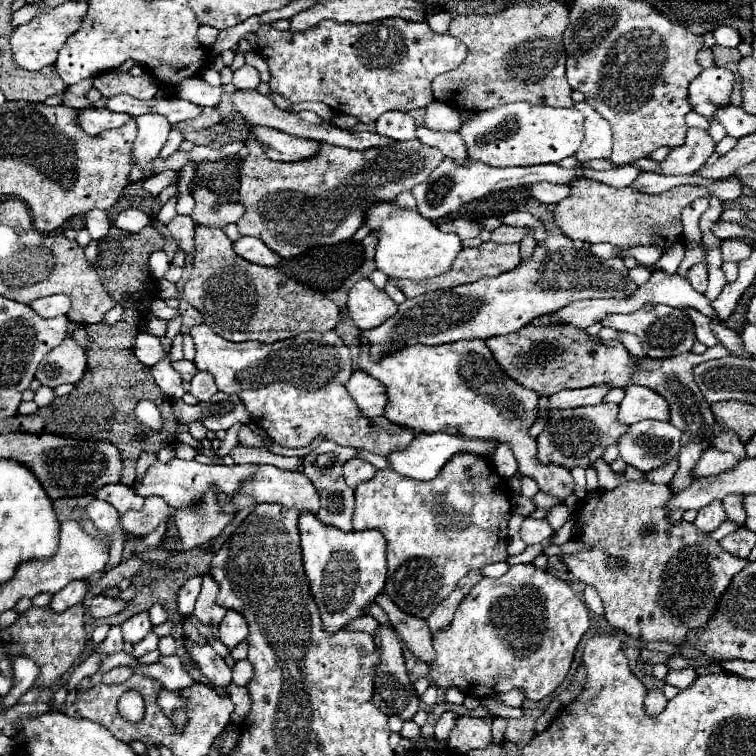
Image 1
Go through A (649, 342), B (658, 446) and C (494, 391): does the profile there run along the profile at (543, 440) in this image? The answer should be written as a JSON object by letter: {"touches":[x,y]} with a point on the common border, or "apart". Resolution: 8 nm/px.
{"A":"apart","B":{"touches":[622,434]},"C":{"touches":[545,463]}}

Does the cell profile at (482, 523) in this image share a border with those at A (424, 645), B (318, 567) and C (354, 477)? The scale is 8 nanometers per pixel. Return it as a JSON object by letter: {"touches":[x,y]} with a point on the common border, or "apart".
{"A":{"touches":[401,609]},"B":{"touches":[385,551]},"C":{"touches":[366,481]}}

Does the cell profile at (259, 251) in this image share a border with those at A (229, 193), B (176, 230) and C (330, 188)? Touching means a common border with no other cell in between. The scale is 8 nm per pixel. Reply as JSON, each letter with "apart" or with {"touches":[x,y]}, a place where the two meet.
{"A":"apart","B":"apart","C":{"touches":[264,243]}}

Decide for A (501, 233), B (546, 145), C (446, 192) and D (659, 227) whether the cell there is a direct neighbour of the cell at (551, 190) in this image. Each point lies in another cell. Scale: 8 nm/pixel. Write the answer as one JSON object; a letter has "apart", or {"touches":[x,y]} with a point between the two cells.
{"A":"apart","B":"apart","C":{"touches":[549,182]},"D":{"touches":[566,197]}}

